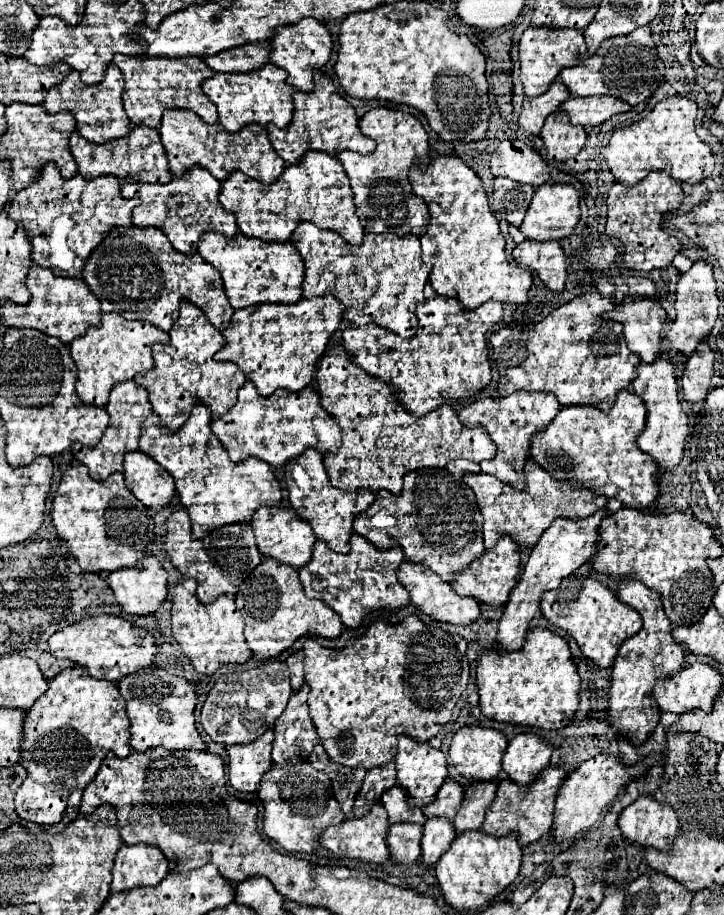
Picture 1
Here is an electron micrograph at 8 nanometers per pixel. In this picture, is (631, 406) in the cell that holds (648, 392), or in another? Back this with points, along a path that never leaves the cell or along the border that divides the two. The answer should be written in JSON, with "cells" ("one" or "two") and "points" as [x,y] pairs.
{"cells":"two","points":[[630,389],[631,392],[640,397],[646,408],[646,426],[638,437],[638,447],[654,458],[661,472]]}

